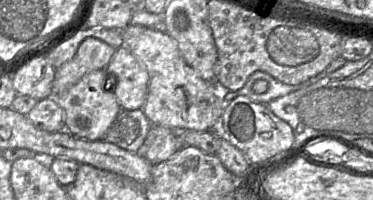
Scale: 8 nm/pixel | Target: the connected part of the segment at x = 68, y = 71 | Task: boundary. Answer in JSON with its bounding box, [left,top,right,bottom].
[51,38,115,96]

